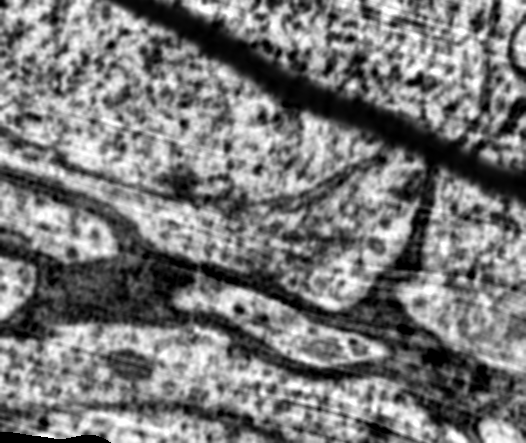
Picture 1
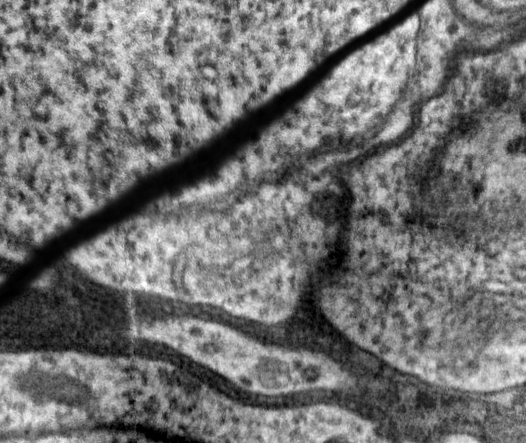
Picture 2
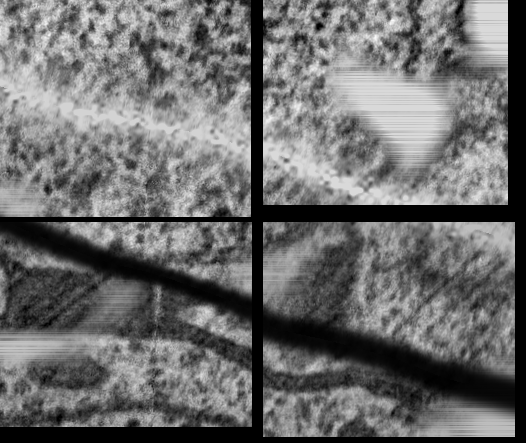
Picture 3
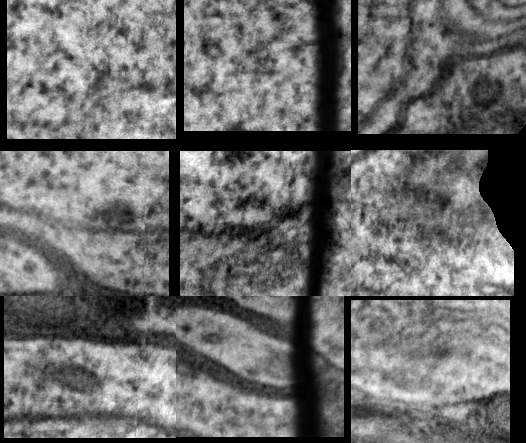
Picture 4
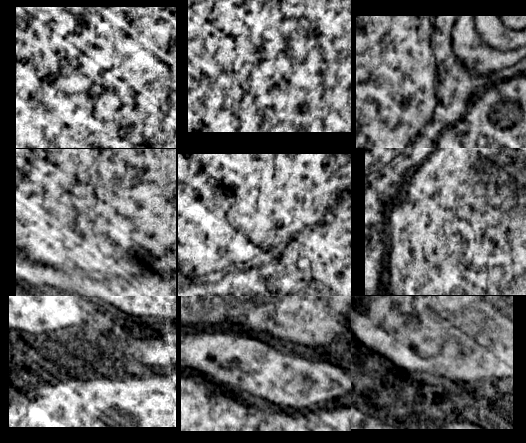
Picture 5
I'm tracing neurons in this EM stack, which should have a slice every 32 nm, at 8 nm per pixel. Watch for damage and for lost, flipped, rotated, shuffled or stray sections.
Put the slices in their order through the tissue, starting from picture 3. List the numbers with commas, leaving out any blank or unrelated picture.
3, 2, 4, 1, 5

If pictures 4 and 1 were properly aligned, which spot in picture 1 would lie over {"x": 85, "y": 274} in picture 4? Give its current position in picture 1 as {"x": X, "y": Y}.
{"x": 149, "y": 240}

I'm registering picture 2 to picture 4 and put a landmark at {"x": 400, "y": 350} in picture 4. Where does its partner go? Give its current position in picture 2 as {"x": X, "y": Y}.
{"x": 448, "y": 336}

